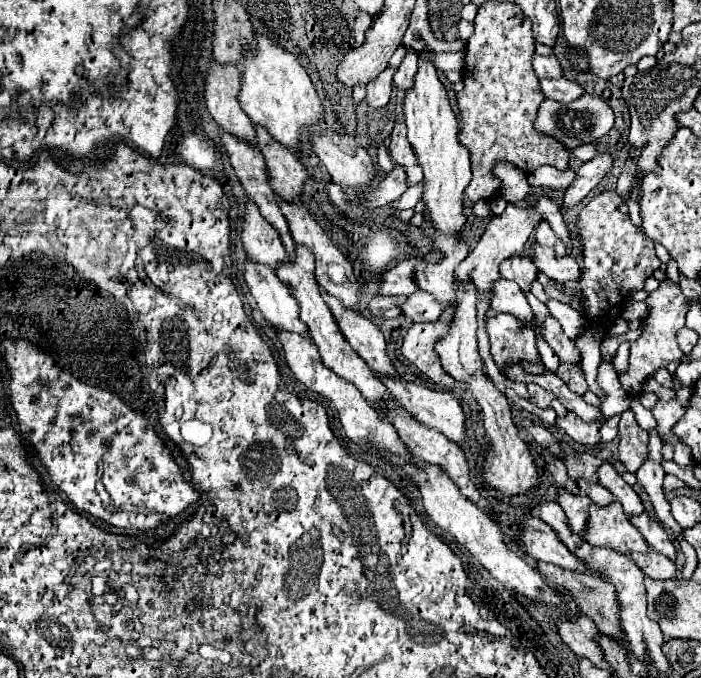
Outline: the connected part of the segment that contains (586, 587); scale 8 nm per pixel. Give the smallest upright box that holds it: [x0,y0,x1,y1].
[538,562,622,636]

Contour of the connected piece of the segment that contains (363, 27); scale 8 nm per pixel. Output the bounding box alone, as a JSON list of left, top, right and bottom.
[354,12,372,46]

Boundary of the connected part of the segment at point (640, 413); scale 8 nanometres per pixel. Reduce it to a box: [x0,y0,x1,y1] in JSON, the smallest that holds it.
[630,400,657,431]

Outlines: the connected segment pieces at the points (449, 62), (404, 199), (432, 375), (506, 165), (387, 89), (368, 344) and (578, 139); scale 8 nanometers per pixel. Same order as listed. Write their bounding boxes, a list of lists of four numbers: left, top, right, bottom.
[[432,52,464,72],[390,184,422,210],[402,320,454,386],[494,162,530,202],[366,68,394,108],[320,288,398,376],[534,94,614,150]]

